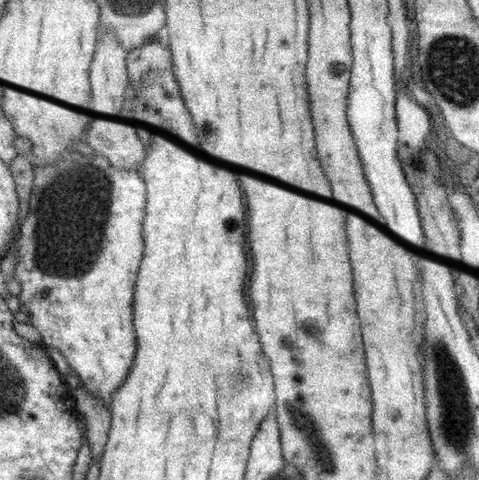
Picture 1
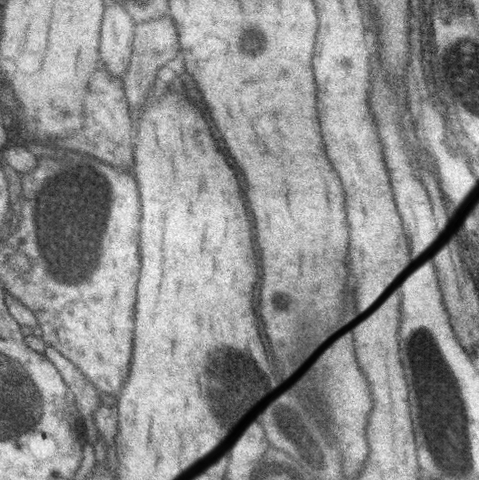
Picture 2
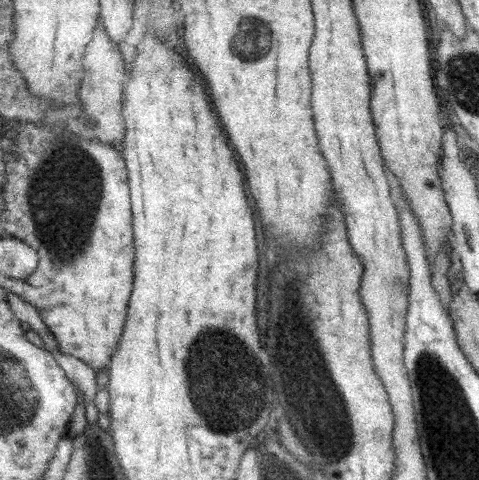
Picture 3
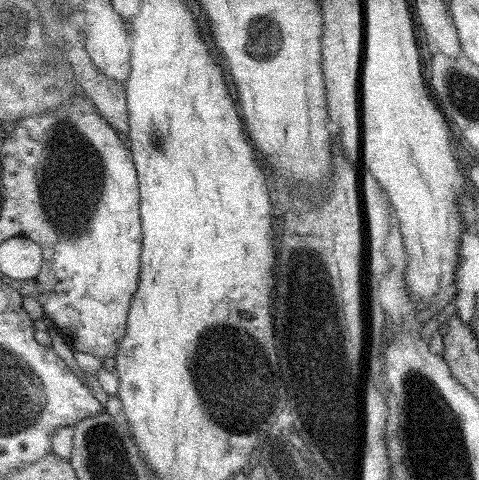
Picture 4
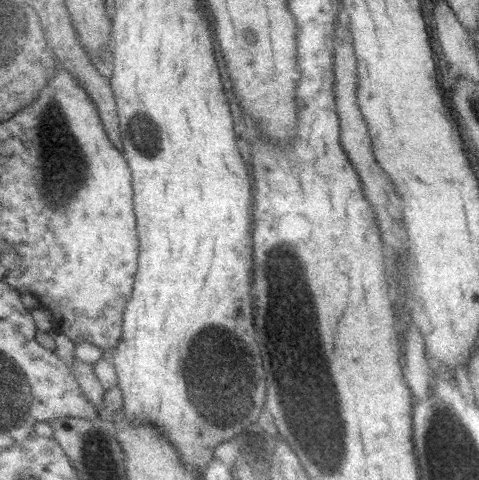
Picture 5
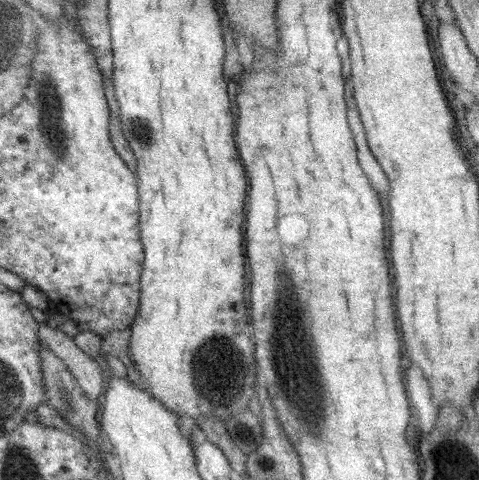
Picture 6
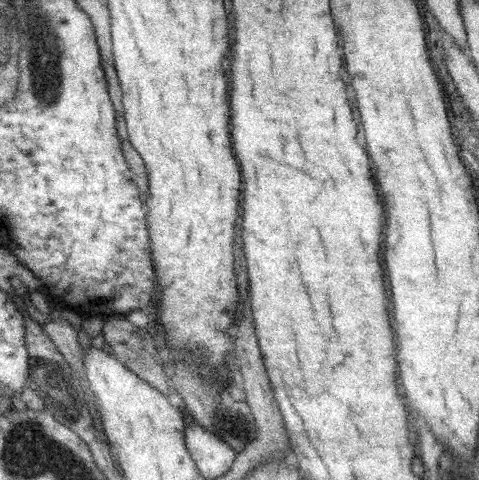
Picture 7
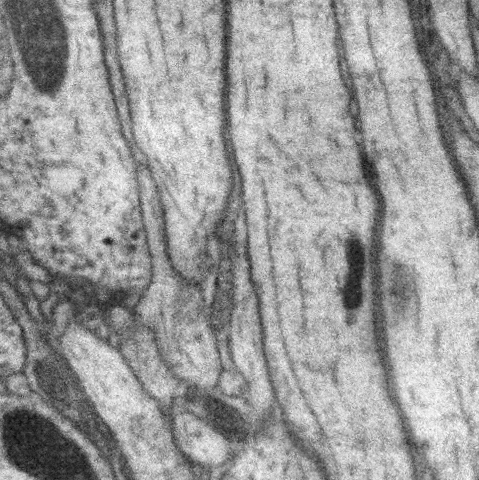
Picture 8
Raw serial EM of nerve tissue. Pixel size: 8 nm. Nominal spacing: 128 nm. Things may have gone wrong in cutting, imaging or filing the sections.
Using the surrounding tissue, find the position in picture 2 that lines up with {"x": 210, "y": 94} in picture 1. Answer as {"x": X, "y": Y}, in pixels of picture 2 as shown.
{"x": 217, "y": 87}

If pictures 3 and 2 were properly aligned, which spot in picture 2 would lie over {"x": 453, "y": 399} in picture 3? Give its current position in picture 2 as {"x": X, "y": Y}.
{"x": 443, "y": 387}

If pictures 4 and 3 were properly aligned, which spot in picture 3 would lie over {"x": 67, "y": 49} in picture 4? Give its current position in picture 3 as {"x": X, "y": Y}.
{"x": 60, "y": 49}

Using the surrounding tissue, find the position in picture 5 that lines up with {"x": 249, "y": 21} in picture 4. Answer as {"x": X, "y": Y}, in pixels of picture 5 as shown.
{"x": 237, "y": 21}

